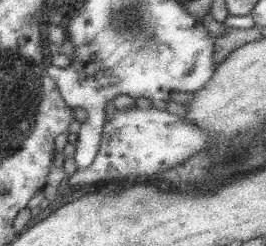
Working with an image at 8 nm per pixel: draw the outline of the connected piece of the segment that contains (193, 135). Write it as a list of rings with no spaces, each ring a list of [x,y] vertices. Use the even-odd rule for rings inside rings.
[[[136,106],[126,110],[116,110],[110,121],[101,130],[101,141],[88,168],[76,170],[67,182],[70,184],[92,184],[108,178],[128,178],[128,176],[152,177],[162,170],[174,168],[188,160],[204,146],[211,143],[206,129],[178,115],[157,108],[140,109]]]

